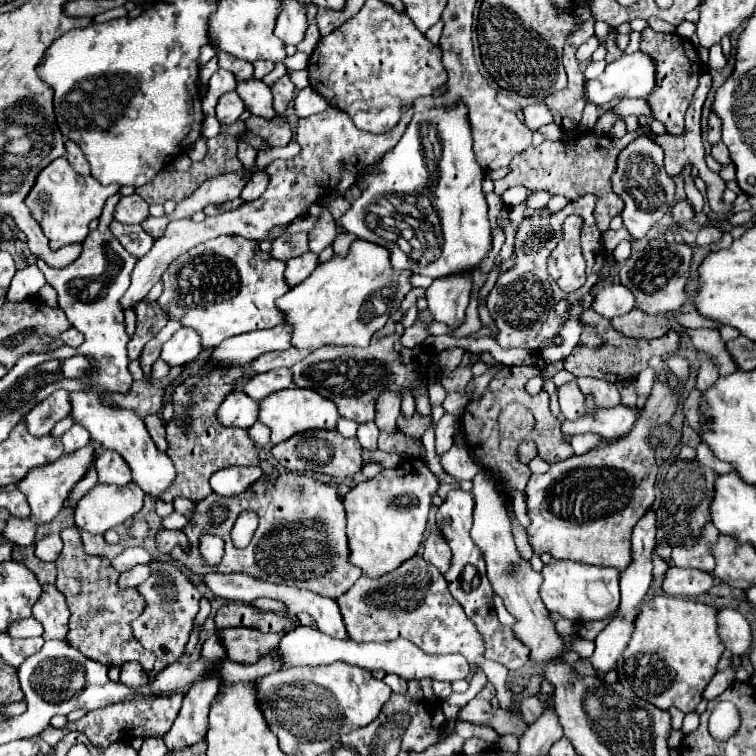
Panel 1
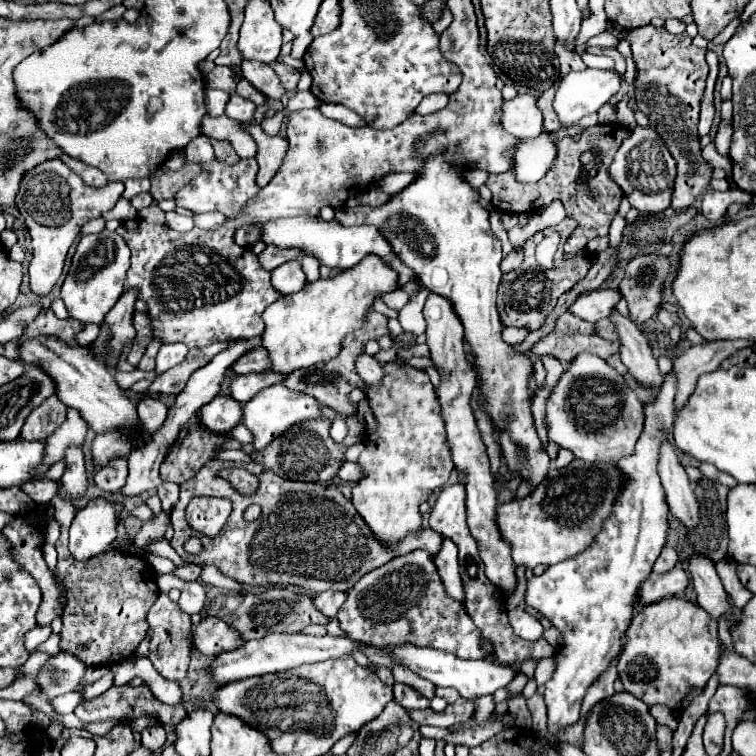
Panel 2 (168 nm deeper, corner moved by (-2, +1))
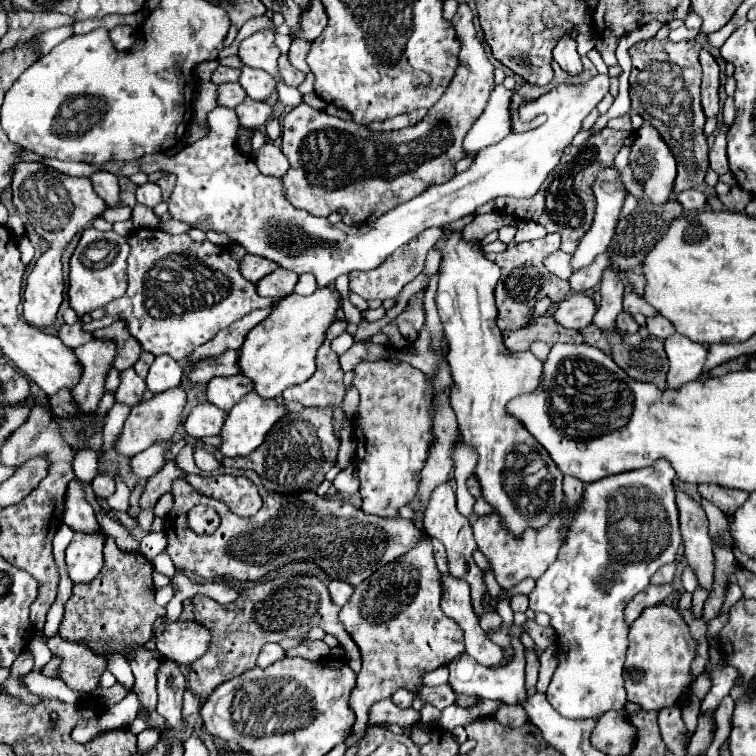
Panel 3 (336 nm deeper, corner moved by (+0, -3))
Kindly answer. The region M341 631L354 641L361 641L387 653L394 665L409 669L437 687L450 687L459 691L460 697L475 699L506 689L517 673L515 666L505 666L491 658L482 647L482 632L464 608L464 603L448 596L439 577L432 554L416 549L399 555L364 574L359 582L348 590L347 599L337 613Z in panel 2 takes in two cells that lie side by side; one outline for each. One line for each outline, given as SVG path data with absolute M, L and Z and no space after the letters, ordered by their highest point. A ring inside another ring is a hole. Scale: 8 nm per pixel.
M416 549L399 555L364 574L348 590L347 599L337 613L341 631L354 641L374 648L409 642L420 647L452 652L463 659L491 657L482 647L482 632L464 608L464 603L448 596L432 554Z
M409 642L394 646L380 647L381 651L387 653L394 665L409 669L437 687L450 687L459 691L460 697L475 699L481 696L494 694L497 690L506 689L509 681L517 673L515 666L505 666L491 657L480 660L463 659L452 652L436 650L435 648L420 647Z

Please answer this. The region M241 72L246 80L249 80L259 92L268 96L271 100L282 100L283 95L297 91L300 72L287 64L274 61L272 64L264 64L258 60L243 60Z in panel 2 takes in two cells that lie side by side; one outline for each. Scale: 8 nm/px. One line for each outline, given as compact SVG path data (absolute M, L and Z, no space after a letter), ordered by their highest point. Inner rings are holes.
M243 60L241 72L246 80L249 80L259 92L268 96L271 100L282 100L287 92L282 88L277 74L273 71L271 64L264 64L258 60Z
M274 61L271 65L281 82L282 88L286 90L287 94L290 95L297 91L300 72L287 64L279 63L279 61Z

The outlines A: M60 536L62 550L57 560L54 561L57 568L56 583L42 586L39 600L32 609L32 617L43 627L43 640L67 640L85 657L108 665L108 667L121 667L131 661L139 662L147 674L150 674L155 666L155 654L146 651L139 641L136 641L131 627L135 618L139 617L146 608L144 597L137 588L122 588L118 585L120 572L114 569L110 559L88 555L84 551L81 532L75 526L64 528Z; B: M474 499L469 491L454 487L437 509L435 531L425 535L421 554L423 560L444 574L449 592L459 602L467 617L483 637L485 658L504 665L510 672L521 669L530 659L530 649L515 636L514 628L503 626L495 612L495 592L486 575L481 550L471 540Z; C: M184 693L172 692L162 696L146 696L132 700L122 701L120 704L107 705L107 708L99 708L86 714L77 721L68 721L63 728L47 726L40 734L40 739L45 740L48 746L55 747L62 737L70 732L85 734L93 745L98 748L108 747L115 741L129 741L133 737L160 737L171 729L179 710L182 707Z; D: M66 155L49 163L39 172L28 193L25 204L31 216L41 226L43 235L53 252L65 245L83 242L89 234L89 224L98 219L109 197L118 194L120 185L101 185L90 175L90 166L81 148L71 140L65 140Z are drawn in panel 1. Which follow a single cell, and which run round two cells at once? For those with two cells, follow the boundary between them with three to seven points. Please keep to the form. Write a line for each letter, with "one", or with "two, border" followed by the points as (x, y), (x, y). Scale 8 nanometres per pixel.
A: two, border (55, 584), (56, 588), (65, 598), (67, 608), (70, 611), (67, 621), (66, 639)
B: two, border (436, 528), (448, 544), (451, 552), (450, 566), (444, 574)
C: one
D: two, border (65, 156), (70, 166), (78, 174), (89, 175)

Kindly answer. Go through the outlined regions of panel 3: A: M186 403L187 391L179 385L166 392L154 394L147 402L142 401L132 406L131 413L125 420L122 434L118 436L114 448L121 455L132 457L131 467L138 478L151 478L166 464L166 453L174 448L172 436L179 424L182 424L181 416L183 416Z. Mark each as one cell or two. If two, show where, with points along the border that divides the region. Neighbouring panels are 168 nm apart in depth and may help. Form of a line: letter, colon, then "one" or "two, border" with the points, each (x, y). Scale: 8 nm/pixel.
A: two, border (171, 441), (165, 440), (153, 443), (132, 457)

